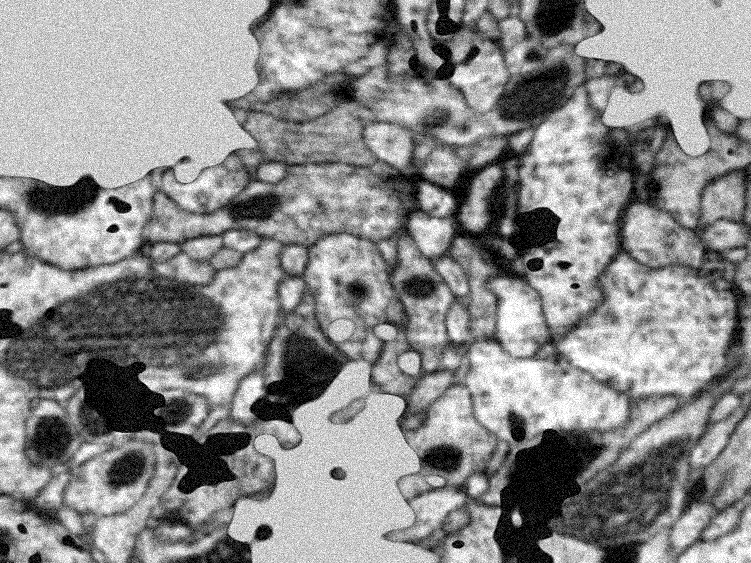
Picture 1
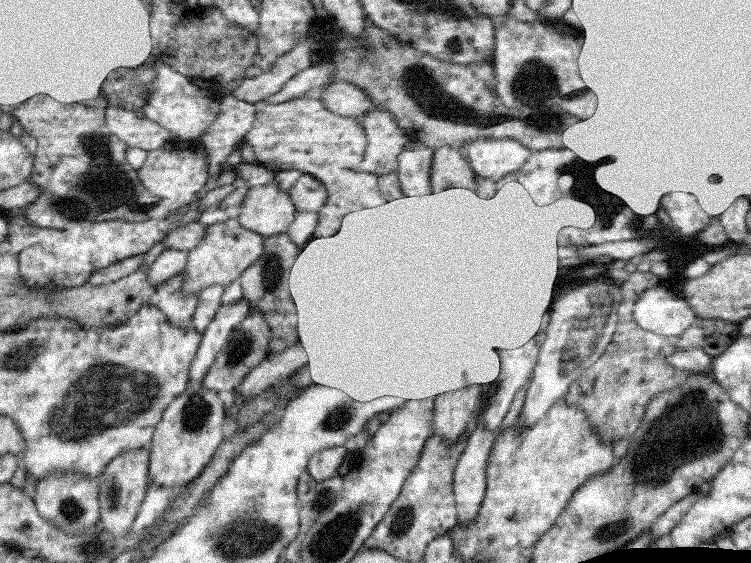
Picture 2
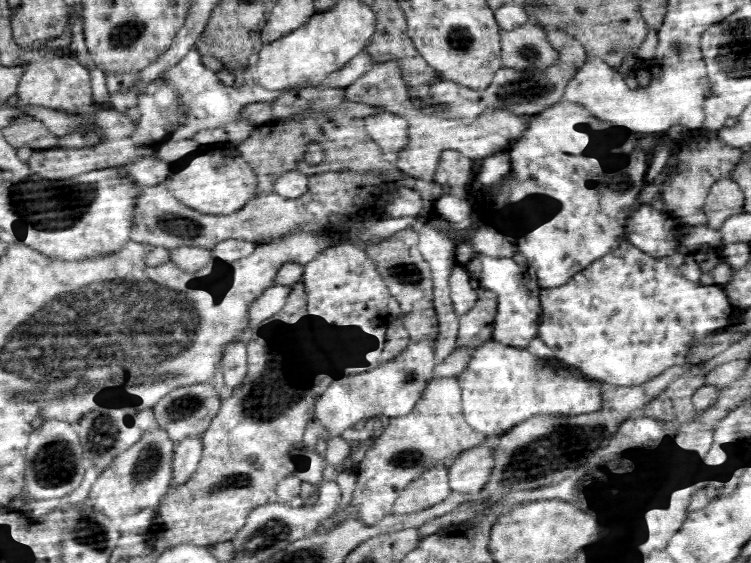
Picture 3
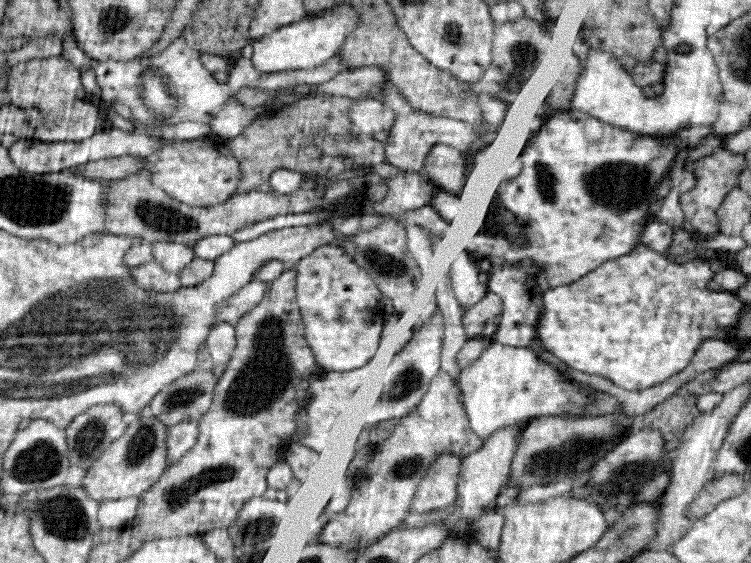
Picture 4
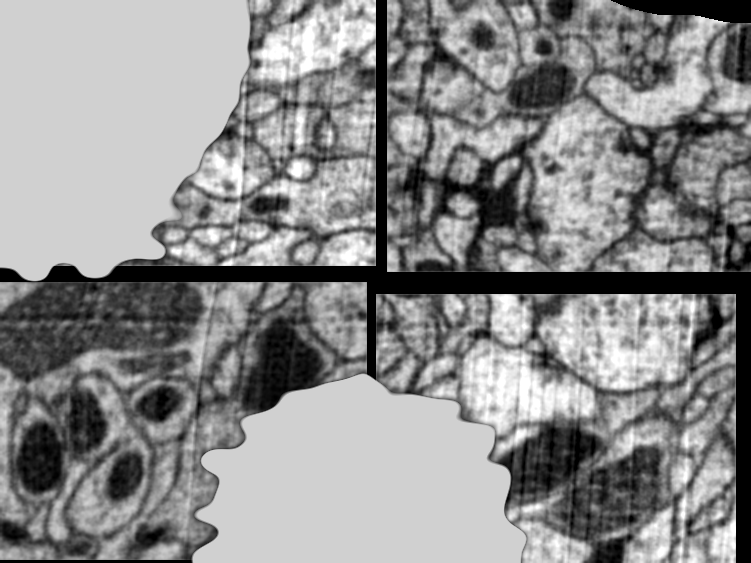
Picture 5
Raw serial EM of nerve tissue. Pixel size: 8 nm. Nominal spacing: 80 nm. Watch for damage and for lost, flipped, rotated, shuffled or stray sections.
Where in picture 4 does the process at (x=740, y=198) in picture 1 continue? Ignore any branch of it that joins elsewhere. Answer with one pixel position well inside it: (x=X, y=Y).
(x=737, y=211)

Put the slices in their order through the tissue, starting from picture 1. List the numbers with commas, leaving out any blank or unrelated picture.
1, 5, 3, 4, 2

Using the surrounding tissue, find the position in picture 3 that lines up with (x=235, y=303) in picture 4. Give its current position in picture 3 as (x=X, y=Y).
(x=246, y=308)

